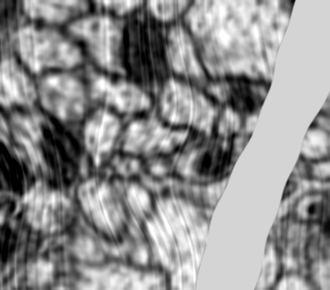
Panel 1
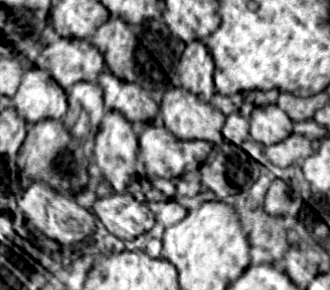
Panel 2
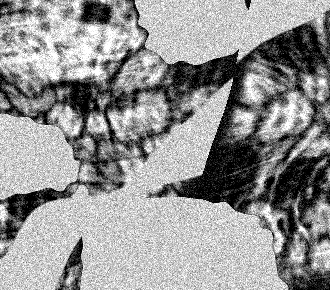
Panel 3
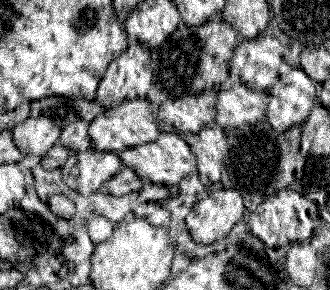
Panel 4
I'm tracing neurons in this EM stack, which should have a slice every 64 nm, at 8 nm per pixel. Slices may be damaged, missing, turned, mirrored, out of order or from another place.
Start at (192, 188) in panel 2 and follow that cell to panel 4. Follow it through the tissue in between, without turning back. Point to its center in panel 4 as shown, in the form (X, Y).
(125, 184)

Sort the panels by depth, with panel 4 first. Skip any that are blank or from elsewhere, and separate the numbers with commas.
4, 3, 1, 2

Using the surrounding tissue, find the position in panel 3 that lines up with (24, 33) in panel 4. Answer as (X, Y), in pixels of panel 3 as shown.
(10, 22)

